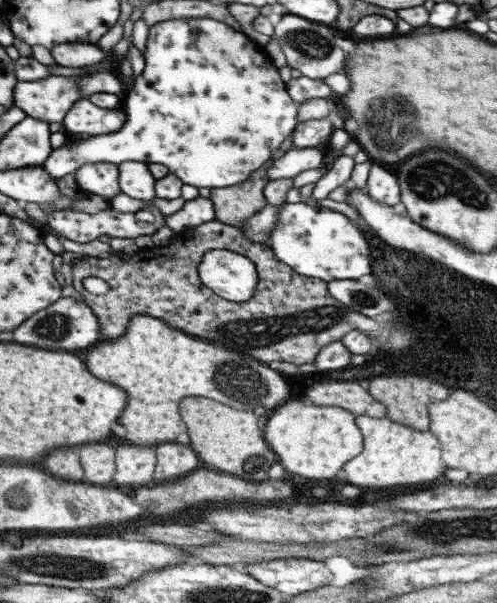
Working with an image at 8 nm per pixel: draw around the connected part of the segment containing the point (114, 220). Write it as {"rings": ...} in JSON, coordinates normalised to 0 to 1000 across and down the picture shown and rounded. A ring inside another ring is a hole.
{"rings":[[[304,338],[290,342],[280,352],[270,353],[233,353],[223,345],[209,347],[177,357],[163,350],[113,348],[97,352],[91,358],[91,368],[105,383],[117,386],[129,396],[141,396],[149,403],[175,403],[195,398],[201,390],[217,395],[268,396],[278,391],[302,391],[306,386],[324,383],[332,373],[332,357]]]}

